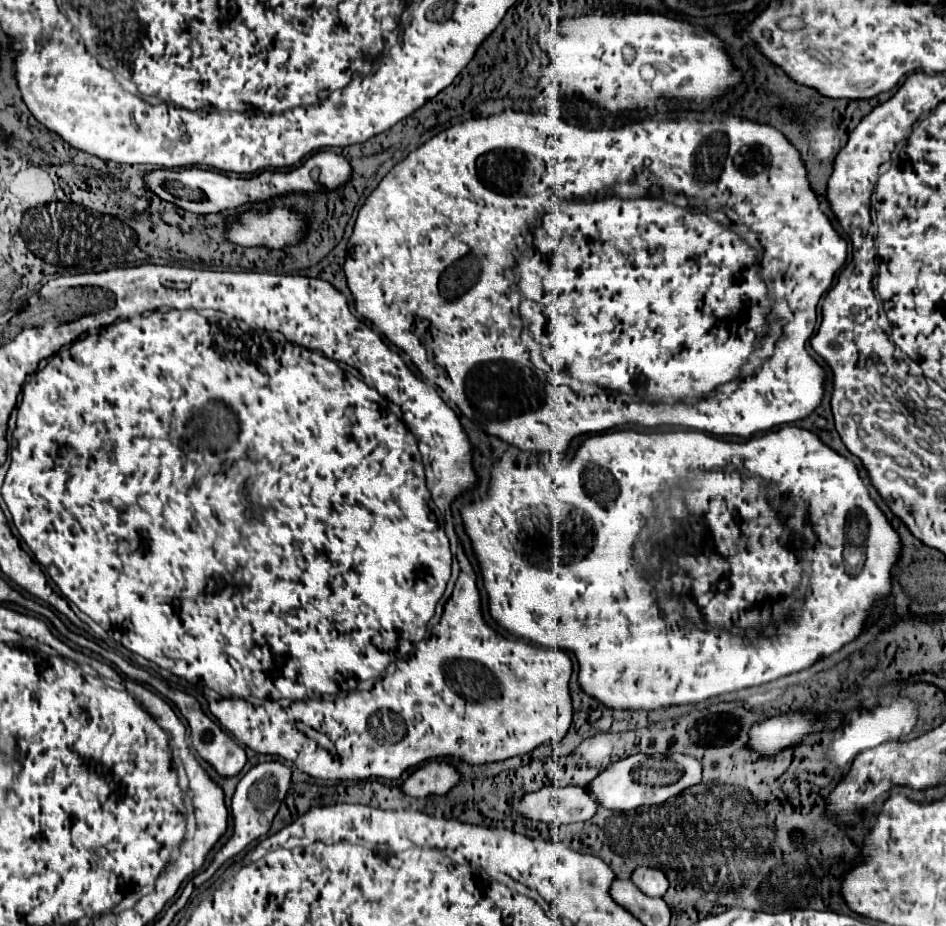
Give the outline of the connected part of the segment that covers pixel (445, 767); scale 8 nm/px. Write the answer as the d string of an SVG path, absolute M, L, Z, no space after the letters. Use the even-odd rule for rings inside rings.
M430 761L424 767L416 769L404 783L402 793L408 797L428 797L428 795L446 795L460 781L458 771L448 763Z

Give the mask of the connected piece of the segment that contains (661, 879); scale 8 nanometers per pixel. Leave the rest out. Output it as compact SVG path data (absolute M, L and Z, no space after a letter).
M638 867L638 869L634 869L630 879L648 897L662 897L668 889L668 879L660 869Z

